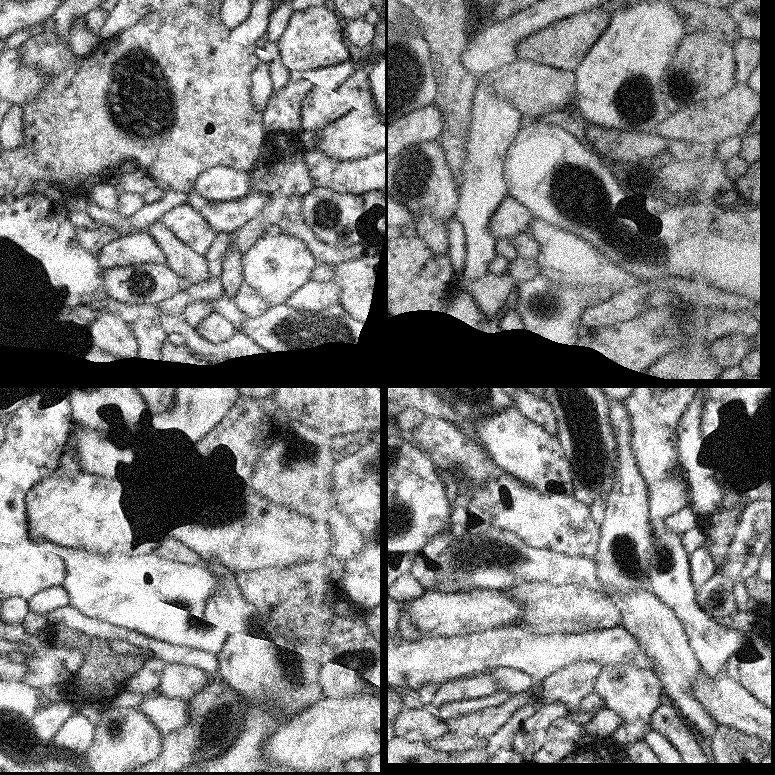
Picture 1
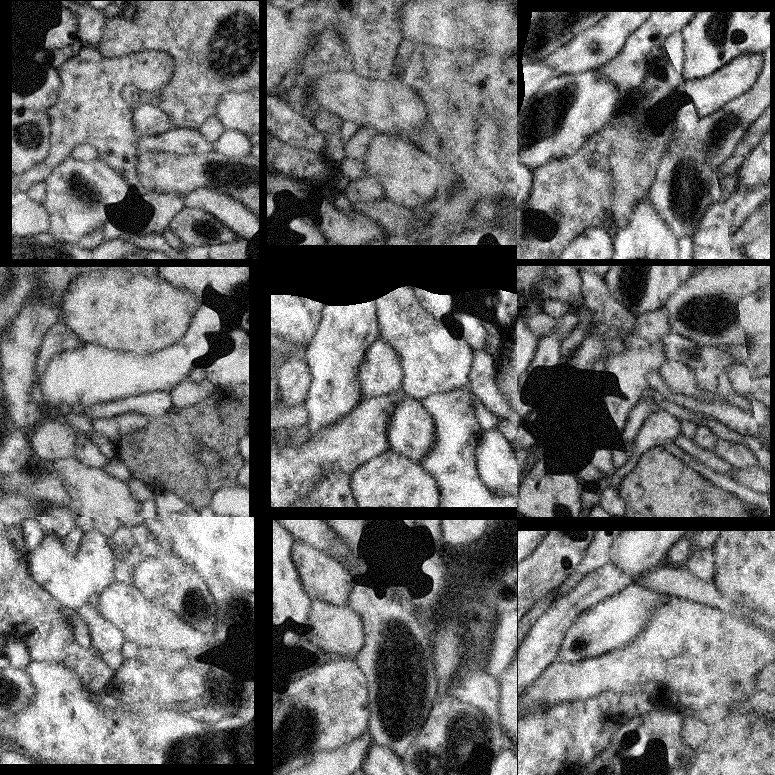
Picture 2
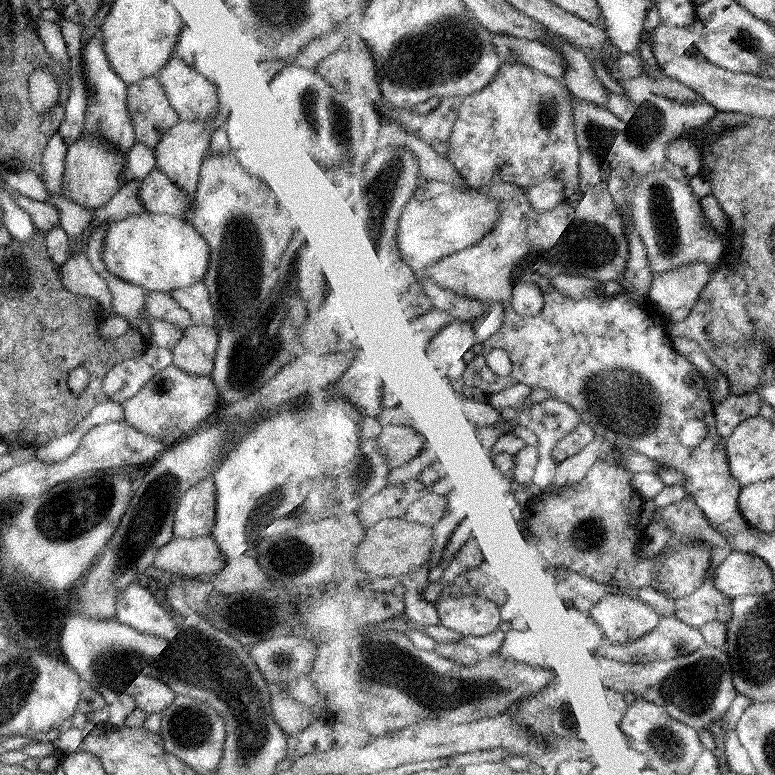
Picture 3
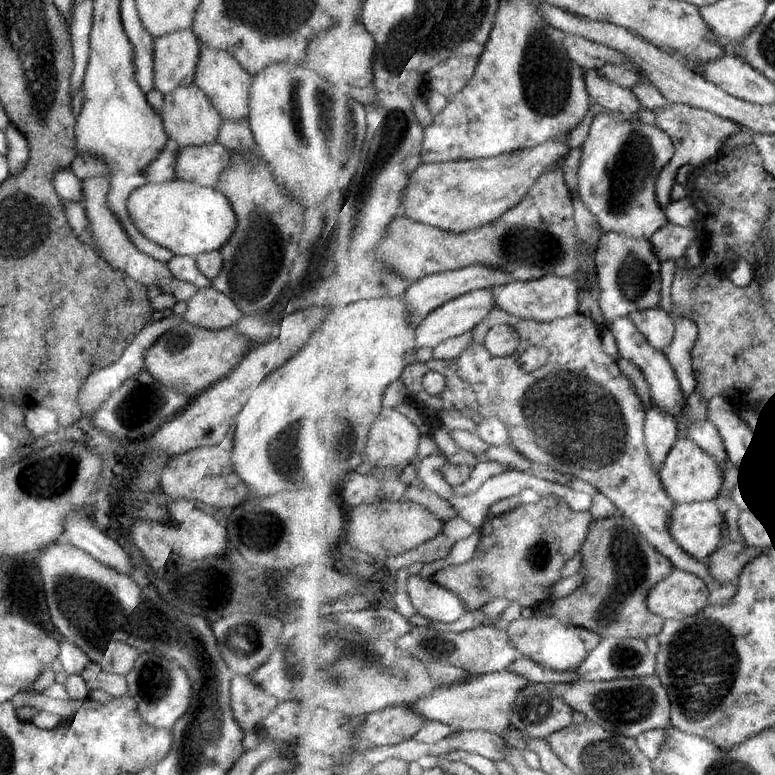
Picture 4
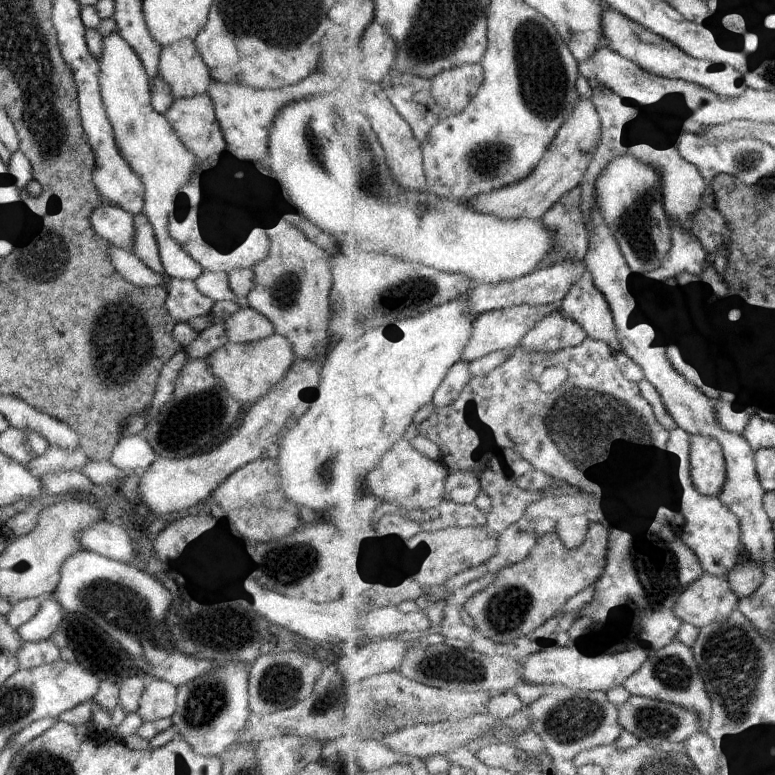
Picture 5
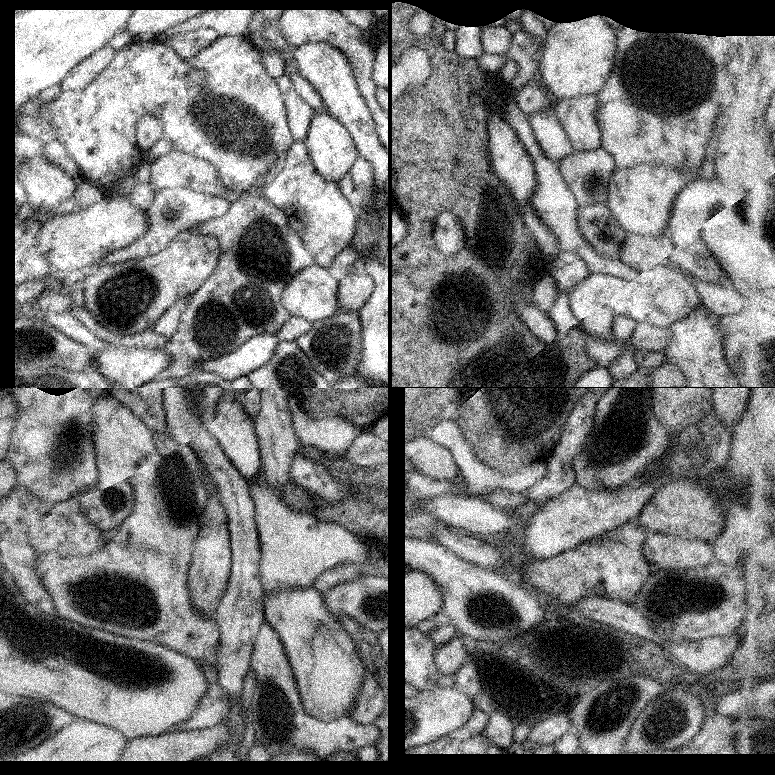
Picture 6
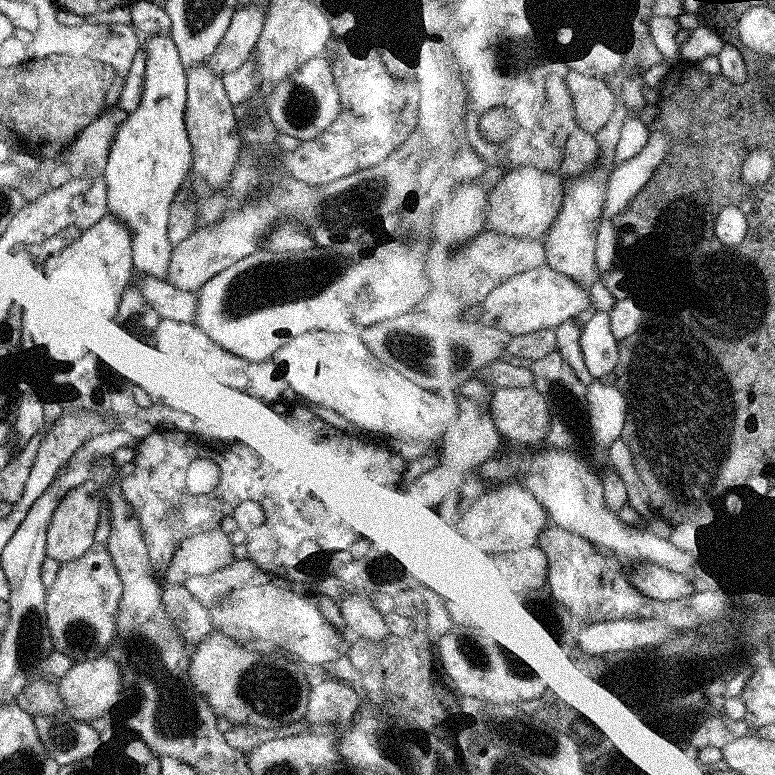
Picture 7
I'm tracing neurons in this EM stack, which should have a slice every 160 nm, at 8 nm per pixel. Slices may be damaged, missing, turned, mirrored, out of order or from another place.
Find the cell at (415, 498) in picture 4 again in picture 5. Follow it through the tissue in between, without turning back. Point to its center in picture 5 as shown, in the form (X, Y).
(510, 503)

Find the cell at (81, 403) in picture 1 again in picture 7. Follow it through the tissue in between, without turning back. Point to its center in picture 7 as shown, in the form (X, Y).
(594, 101)

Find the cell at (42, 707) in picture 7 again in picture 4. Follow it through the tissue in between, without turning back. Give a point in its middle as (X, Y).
(727, 565)

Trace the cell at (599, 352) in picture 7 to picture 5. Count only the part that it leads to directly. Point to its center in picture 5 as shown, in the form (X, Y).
(146, 142)

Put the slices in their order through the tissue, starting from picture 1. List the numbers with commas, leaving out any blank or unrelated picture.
1, 2, 3, 4, 5, 6, 7

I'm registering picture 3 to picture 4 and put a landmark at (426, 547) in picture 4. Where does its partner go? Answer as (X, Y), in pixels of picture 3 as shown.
(454, 563)

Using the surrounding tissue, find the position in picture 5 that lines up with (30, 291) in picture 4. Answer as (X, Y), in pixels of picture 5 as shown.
(54, 317)

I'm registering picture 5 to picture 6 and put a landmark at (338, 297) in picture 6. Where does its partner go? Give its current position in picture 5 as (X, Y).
(718, 602)

